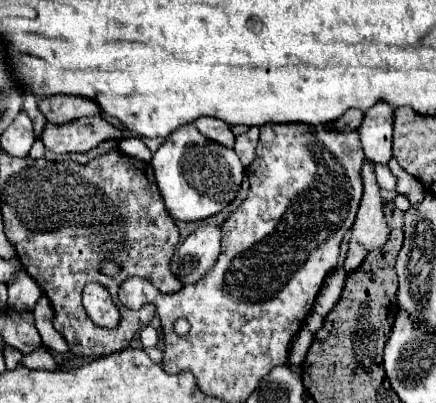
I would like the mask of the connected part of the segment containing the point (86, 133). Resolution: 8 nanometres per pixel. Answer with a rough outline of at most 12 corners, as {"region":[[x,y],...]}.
{"region":[[100,114],[48,124],[44,146],[56,154],[88,152],[122,130]]}

